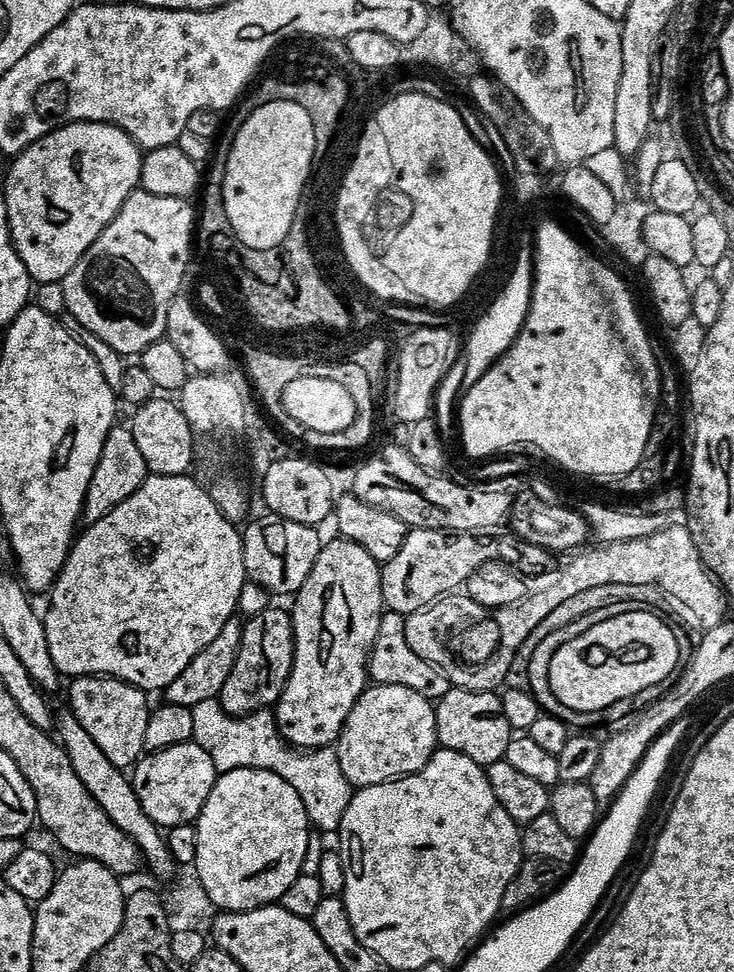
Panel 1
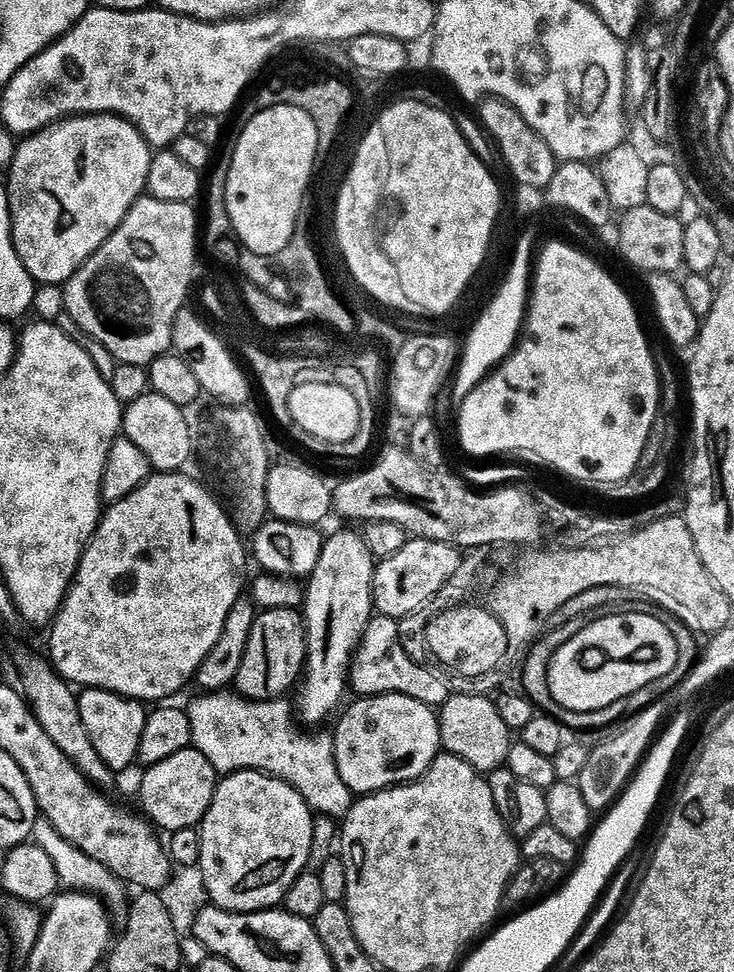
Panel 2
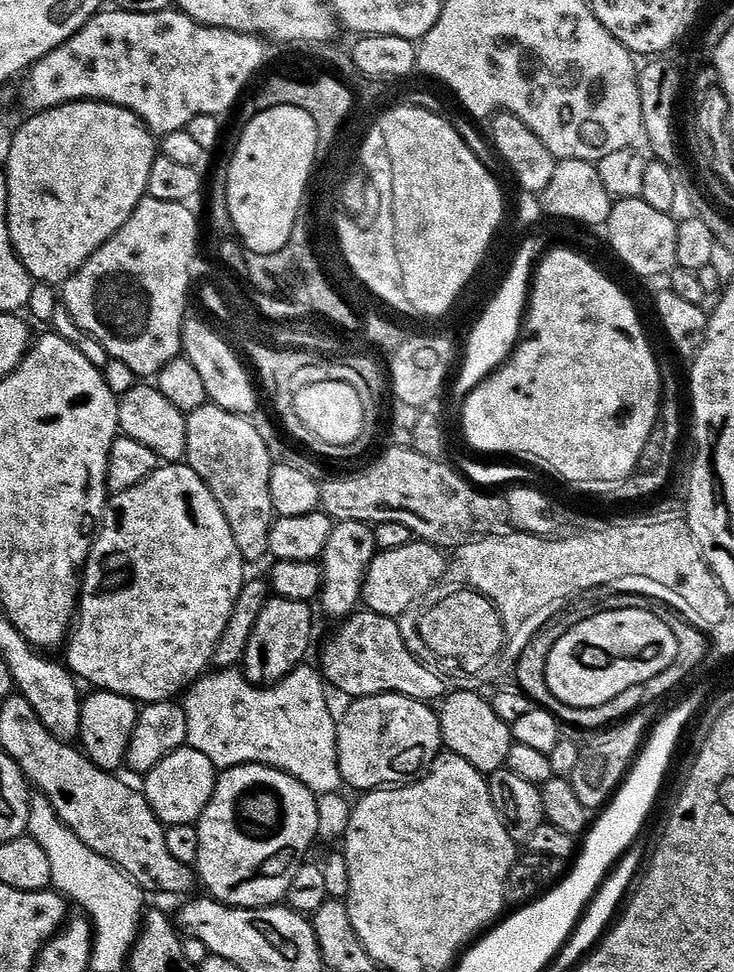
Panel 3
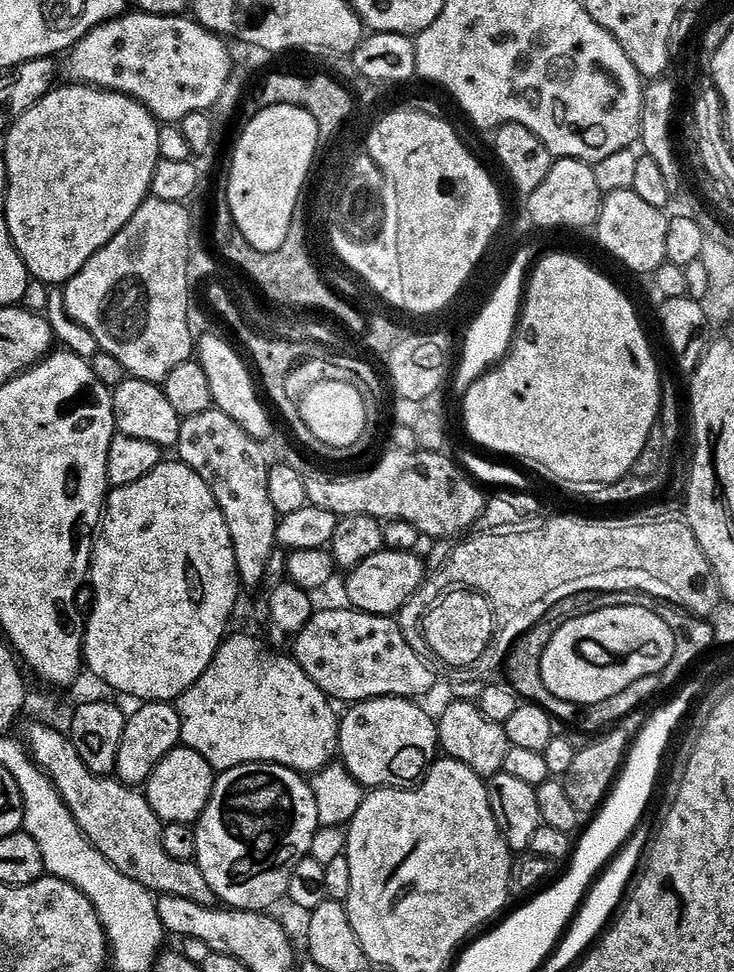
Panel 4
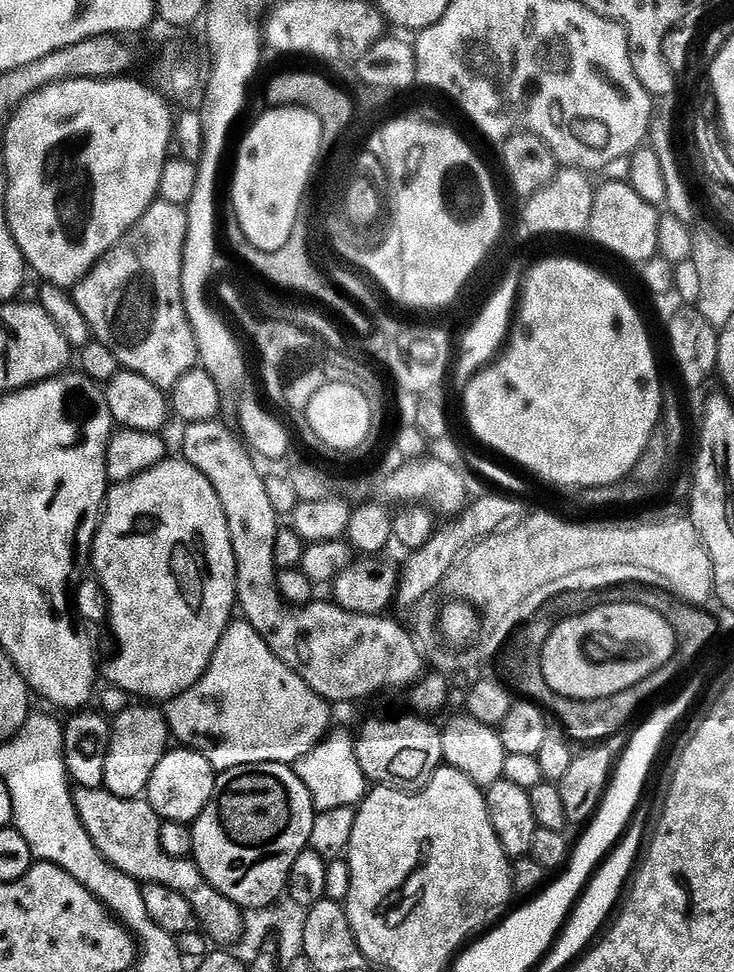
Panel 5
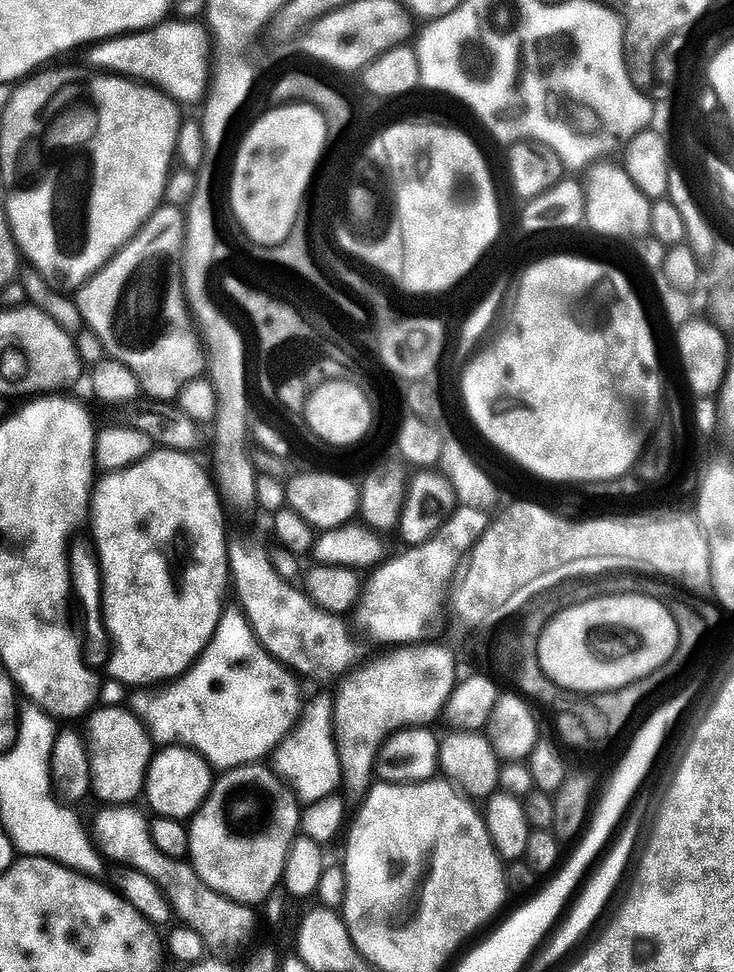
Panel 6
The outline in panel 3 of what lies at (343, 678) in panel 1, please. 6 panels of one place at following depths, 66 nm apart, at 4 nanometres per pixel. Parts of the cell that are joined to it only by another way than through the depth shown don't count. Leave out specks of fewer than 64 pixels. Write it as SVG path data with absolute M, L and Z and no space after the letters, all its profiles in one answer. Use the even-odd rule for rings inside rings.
M349 520L333 523L330 542L326 542L322 557L322 591L318 597L319 603L324 603L326 615L347 618L357 611L364 591L364 576L377 551L373 525Z

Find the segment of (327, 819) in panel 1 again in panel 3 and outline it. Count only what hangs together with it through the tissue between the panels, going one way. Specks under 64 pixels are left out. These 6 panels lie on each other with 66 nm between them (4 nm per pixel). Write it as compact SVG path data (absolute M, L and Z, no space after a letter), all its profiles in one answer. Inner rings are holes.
M308 667L295 668L277 684L267 686L251 684L243 671L236 668L212 670L201 676L182 696L188 731L187 747L198 750L198 754L206 754L218 770L243 764L264 764L267 768L290 774L317 797L339 793L345 782L338 766L338 720L335 715L332 717L332 708L328 705L329 689L323 675L315 667Z

